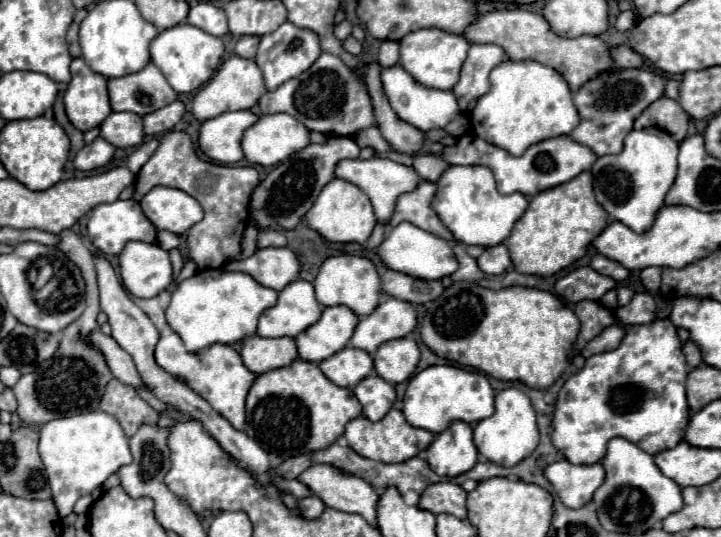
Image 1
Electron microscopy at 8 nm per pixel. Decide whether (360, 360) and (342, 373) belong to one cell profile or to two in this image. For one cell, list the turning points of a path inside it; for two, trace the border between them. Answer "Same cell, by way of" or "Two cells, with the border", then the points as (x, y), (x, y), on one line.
Same cell, by way of (366, 368)

